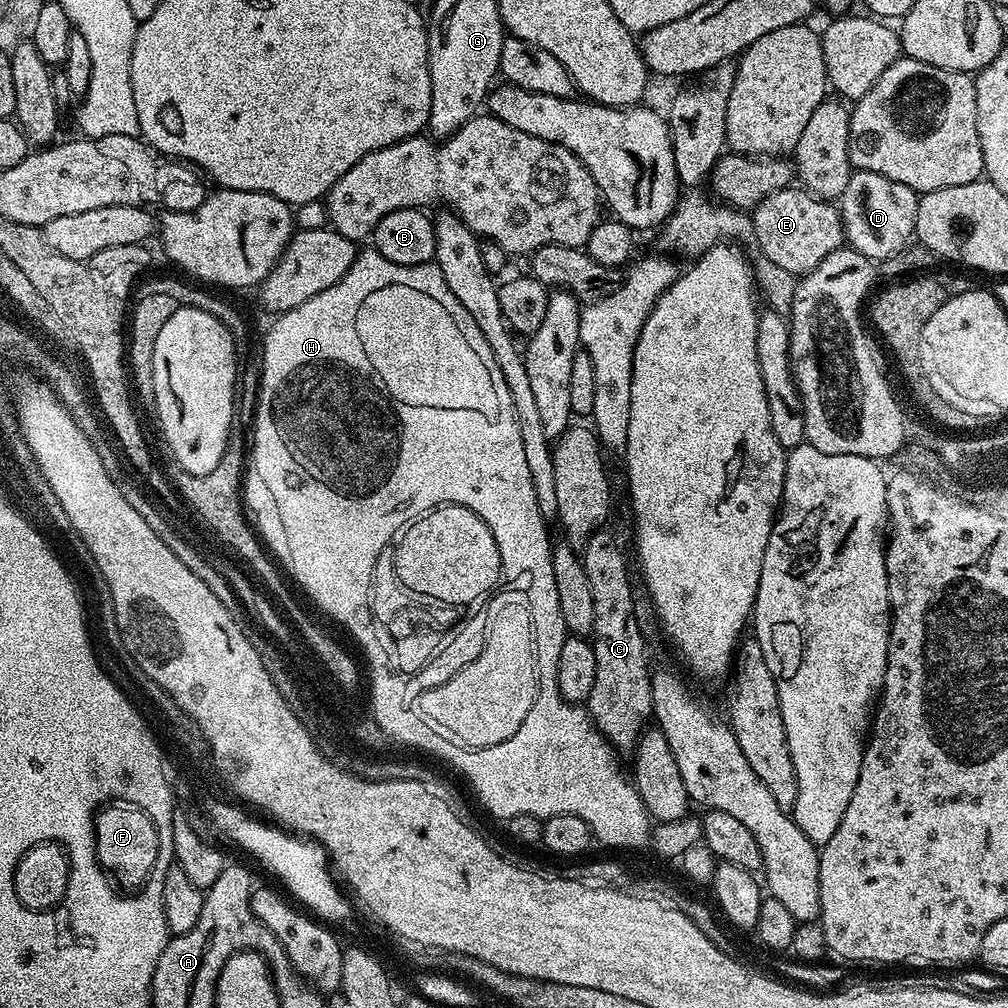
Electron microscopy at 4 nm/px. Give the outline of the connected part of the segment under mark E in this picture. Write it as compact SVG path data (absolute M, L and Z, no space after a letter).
M789 186L762 198L750 215L762 254L766 254L774 266L782 266L782 270L797 278L815 270L822 258L845 243L839 207L800 186Z

